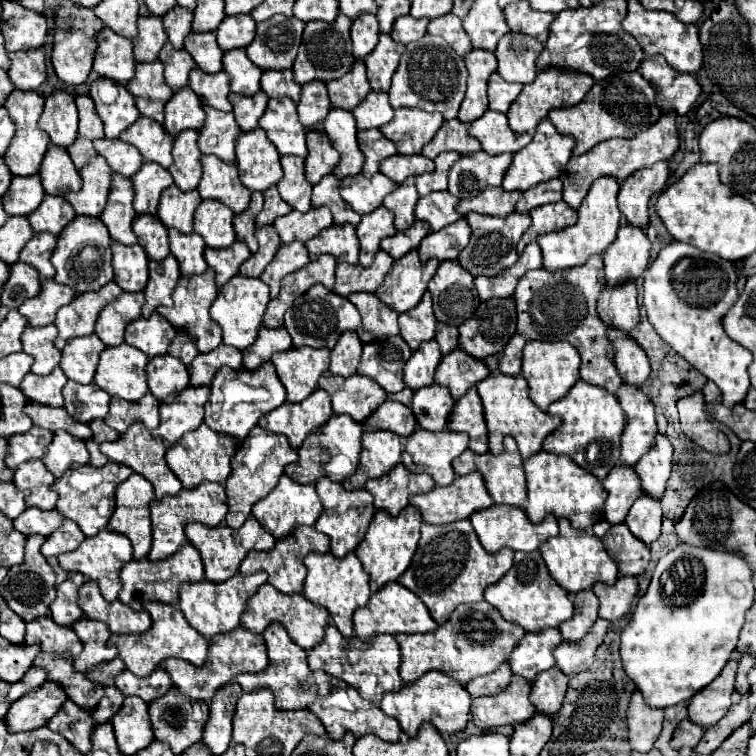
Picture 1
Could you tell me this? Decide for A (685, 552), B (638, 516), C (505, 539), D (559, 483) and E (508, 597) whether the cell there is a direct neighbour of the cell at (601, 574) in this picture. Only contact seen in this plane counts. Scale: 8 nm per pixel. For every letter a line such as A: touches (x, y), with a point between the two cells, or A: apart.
A: apart
B: apart
C: touches (553, 536)
D: touches (571, 524)
E: touches (551, 576)

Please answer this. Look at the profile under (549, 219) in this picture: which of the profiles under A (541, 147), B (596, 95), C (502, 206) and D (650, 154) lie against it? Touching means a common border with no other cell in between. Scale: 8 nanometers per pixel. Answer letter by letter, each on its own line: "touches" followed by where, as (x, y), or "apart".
A: apart
B: apart
C: apart
D: touches (569, 206)

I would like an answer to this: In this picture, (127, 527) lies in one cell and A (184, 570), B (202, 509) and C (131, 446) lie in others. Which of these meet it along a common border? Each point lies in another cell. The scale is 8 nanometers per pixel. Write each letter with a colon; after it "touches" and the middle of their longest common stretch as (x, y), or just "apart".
A: touches (139, 559)
B: touches (151, 527)
C: touches (148, 480)

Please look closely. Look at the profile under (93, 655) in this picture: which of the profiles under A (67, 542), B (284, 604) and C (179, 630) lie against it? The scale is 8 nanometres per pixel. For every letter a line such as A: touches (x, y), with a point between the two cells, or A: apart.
A: apart
B: apart
C: touches (112, 645)

